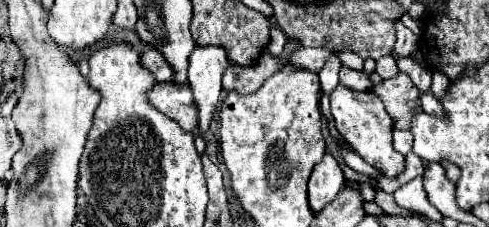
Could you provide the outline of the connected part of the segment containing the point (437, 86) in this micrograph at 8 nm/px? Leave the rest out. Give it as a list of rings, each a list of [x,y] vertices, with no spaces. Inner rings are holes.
[[[433,71],[431,93],[433,93],[437,99],[441,99],[441,97],[445,95],[447,87],[449,87],[449,77],[445,77],[445,73],[441,73],[441,71]]]

